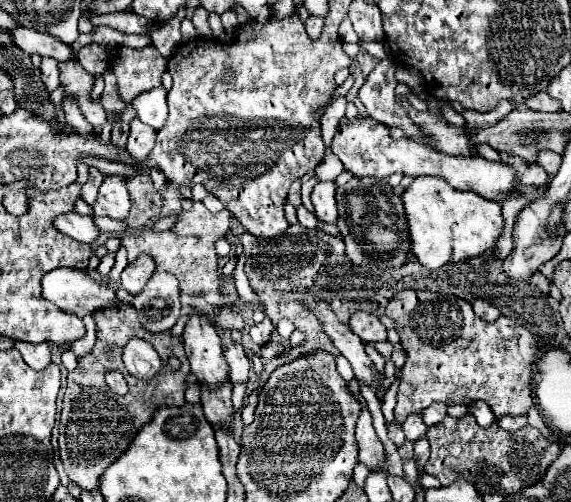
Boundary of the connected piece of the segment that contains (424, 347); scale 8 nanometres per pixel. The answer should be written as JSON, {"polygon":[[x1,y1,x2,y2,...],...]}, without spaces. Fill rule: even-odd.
{"polygon":[[412,289,396,293,386,305,386,315,396,319,396,331,406,351,406,363,402,367,402,379,398,389,398,403,394,409,398,423,402,423,410,413,422,413,430,403,436,401,442,401,446,405,468,405,470,401,482,399,492,407,496,417,524,415,532,407,534,393,530,383,534,375,534,361,538,361,540,357,540,347,534,335,526,327,514,323,514,319,502,315,496,319,496,323,484,323,474,315,472,305,460,297]]}

